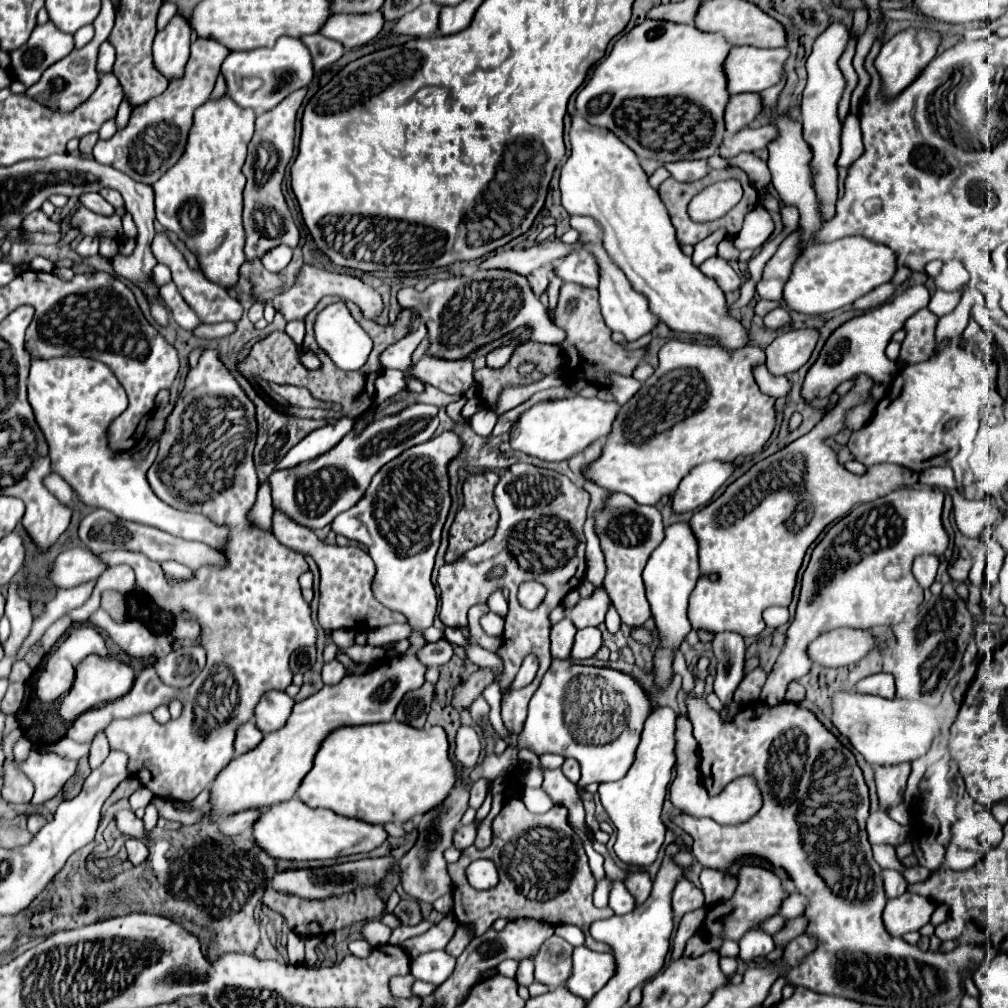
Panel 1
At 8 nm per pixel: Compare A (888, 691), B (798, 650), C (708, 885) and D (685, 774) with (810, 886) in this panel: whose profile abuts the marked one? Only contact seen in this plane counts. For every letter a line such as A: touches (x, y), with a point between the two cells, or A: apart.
A: apart
B: touches (770, 704)
C: touches (713, 868)
D: touches (723, 789)

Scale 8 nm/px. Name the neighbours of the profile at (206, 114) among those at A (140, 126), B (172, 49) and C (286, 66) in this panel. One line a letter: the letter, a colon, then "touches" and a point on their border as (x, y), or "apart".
A: touches (185, 144)
B: apart
C: touches (240, 105)

